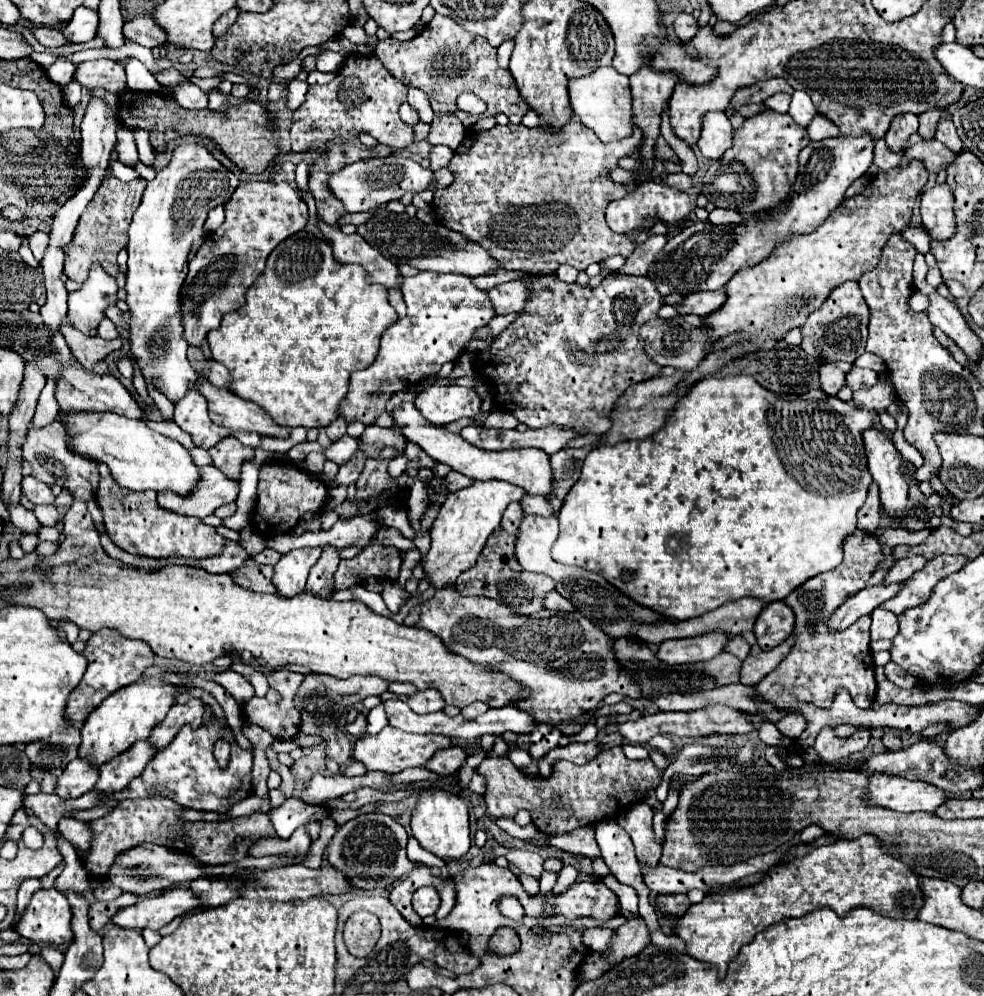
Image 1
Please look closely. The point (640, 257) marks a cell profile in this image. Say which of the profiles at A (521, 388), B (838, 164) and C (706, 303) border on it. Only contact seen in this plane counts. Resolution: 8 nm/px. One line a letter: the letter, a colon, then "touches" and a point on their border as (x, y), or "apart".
A: touches (630, 274)
B: touches (655, 257)
C: apart

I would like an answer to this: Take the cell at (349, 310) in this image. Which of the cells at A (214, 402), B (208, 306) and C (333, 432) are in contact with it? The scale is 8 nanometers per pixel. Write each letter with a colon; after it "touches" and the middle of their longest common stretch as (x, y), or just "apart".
A: touches (259, 408)
B: touches (251, 283)
C: touches (331, 421)

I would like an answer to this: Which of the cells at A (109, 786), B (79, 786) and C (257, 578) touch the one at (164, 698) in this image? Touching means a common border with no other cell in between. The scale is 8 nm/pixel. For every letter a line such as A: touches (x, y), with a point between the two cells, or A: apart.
A: touches (124, 752)
B: touches (88, 761)
C: apart

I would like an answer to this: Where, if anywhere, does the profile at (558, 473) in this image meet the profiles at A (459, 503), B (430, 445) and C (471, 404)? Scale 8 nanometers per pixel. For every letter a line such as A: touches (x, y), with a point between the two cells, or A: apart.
A: apart
B: touches (551, 476)
C: apart

